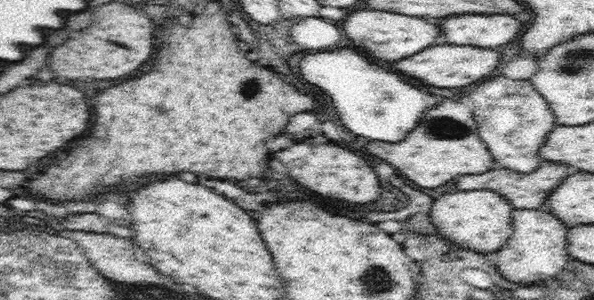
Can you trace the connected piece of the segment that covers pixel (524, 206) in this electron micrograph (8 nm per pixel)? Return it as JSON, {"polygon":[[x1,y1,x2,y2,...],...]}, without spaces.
{"polygon":[[542,160,534,172,520,174,507,168,492,169,482,174,468,174,468,176,457,177,456,186,460,192,470,192,470,190,491,190,506,198,512,208,516,210,530,210,541,207,555,187,560,186,567,176,574,174,573,166,556,164]]}

